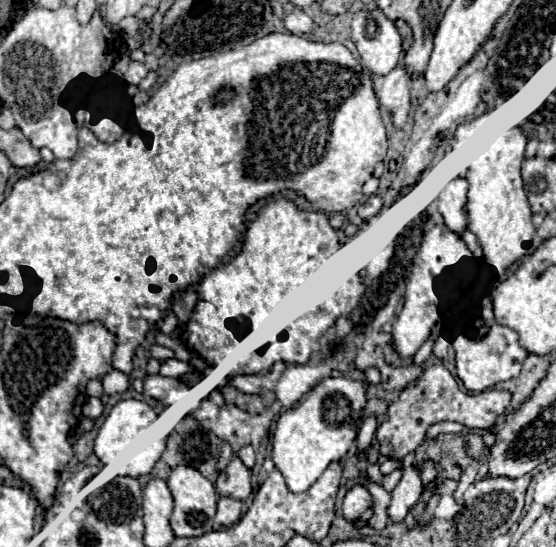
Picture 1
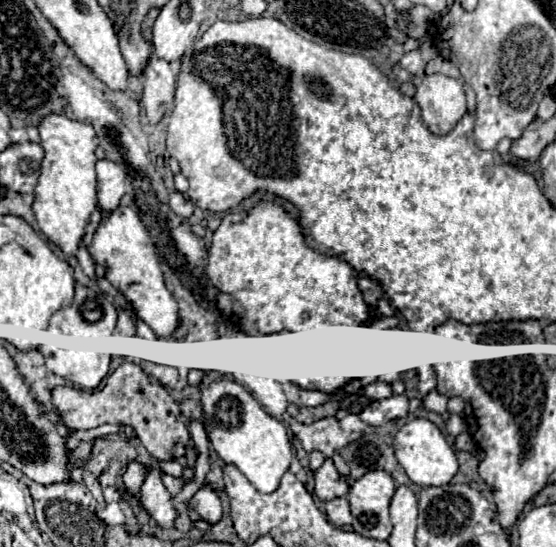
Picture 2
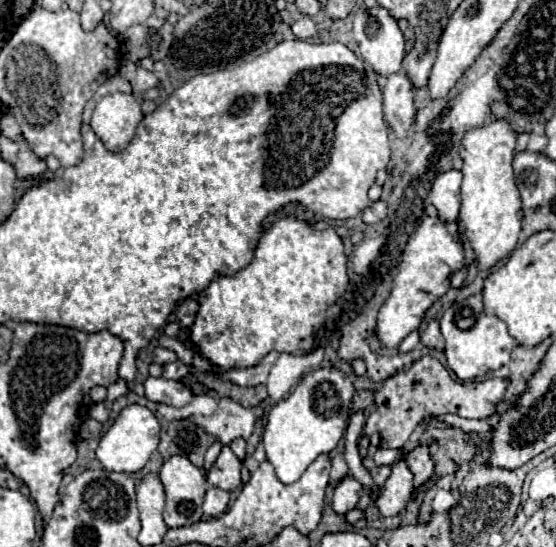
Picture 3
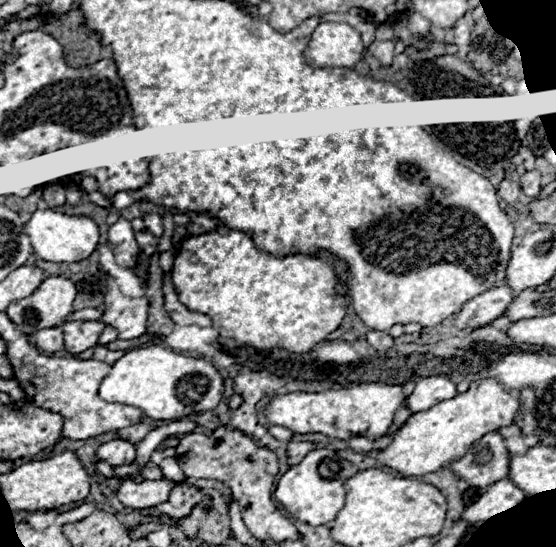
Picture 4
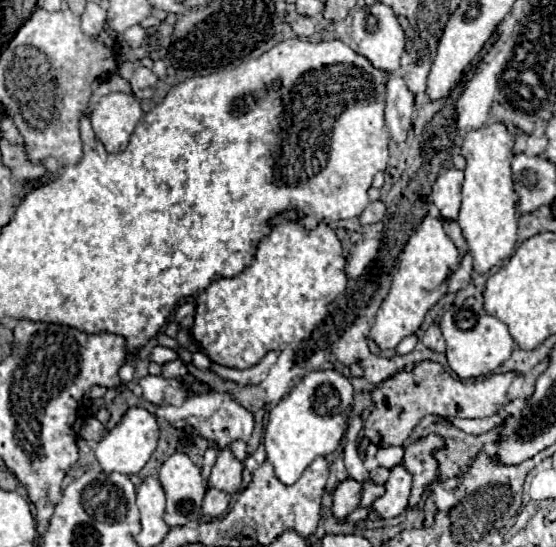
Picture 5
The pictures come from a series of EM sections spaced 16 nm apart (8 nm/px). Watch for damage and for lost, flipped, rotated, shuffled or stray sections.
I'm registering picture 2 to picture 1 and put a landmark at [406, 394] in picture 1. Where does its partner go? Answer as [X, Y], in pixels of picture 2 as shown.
[160, 392]

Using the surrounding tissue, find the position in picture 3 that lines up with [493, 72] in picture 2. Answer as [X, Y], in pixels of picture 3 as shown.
[64, 90]

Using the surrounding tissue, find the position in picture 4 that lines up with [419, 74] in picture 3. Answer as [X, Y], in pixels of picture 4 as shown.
[522, 310]

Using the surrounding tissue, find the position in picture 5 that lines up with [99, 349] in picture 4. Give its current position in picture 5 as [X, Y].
[247, 463]

